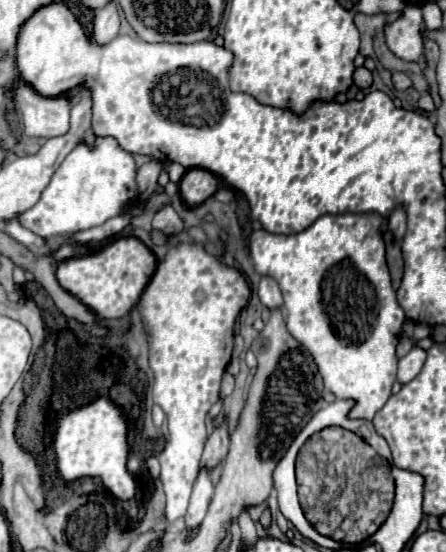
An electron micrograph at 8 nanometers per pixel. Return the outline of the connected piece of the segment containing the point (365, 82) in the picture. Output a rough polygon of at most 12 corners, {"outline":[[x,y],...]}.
{"outline":[[356,68],[354,84],[370,88],[372,74],[366,68]]}

